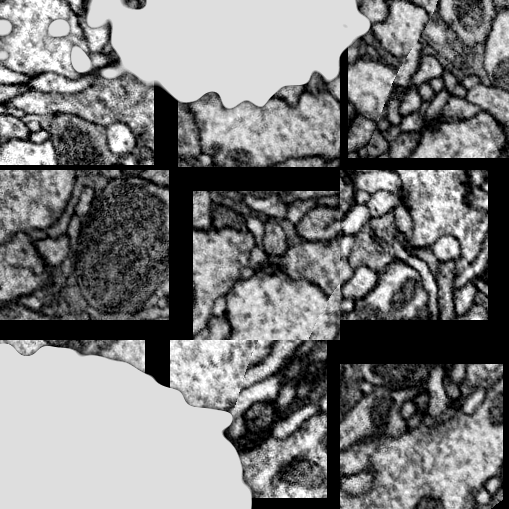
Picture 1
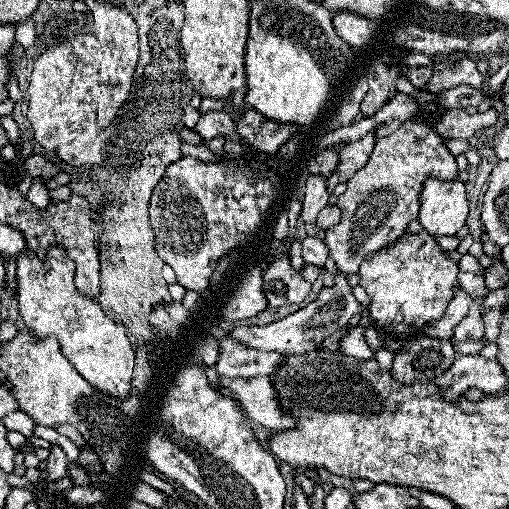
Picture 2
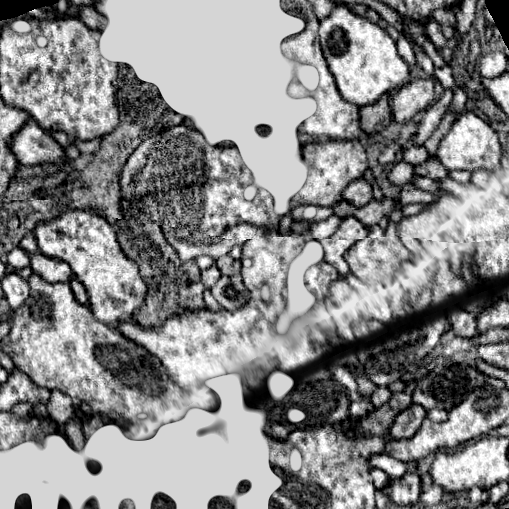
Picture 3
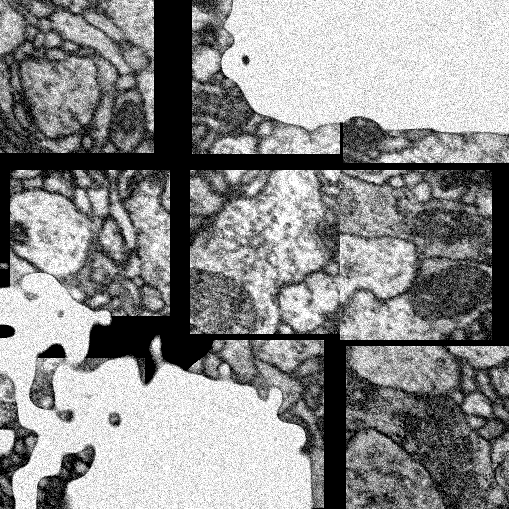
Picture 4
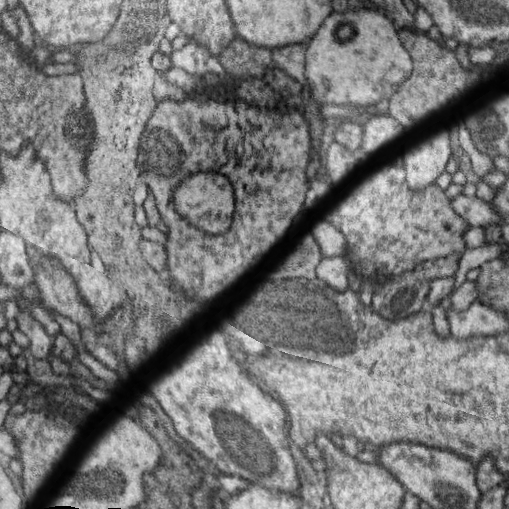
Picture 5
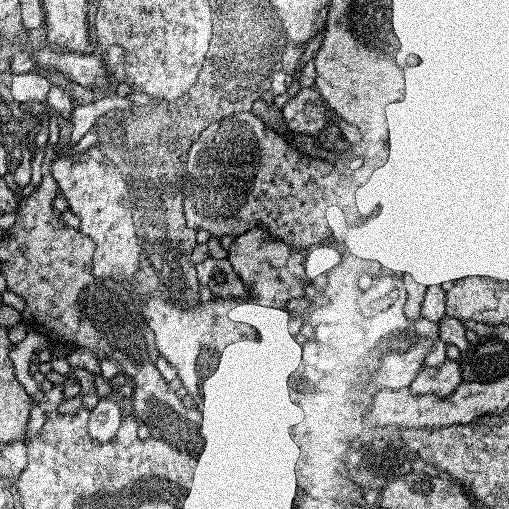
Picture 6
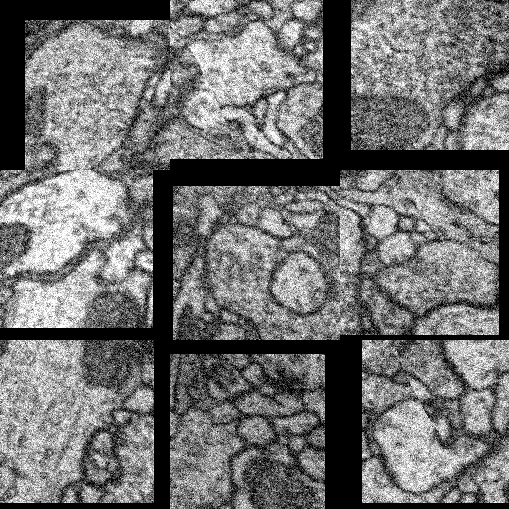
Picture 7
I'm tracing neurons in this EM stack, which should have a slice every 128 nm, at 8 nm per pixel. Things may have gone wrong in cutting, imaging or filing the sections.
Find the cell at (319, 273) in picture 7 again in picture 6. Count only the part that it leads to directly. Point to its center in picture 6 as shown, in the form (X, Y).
(218, 346)

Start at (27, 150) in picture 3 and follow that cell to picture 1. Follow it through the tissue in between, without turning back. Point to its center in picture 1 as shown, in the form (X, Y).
(55, 251)

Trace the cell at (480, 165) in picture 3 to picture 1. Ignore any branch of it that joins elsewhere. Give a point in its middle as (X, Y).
(376, 90)

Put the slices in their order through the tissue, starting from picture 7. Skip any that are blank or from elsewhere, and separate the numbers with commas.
7, 5, 2, 4, 6, 3, 1

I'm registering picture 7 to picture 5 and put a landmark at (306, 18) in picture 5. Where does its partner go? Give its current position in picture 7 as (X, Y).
(448, 380)

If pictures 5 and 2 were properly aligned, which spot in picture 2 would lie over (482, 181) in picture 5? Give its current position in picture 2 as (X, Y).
(500, 239)

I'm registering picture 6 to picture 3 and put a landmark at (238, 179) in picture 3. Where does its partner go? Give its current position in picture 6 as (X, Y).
(289, 175)

